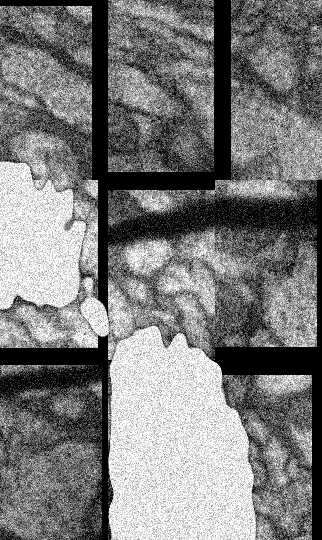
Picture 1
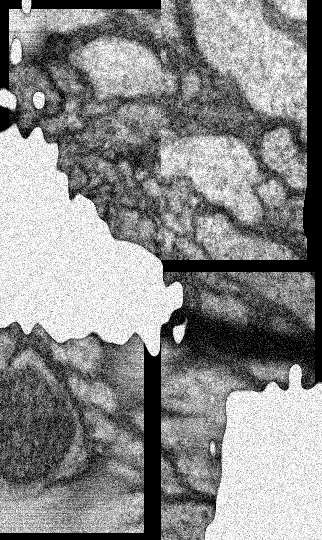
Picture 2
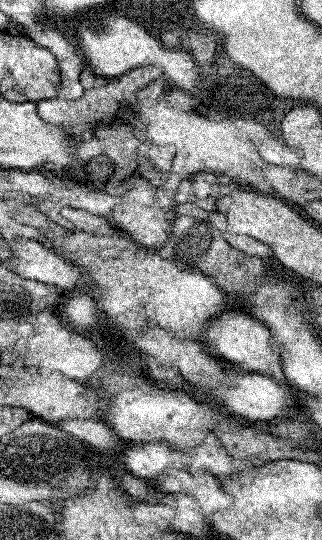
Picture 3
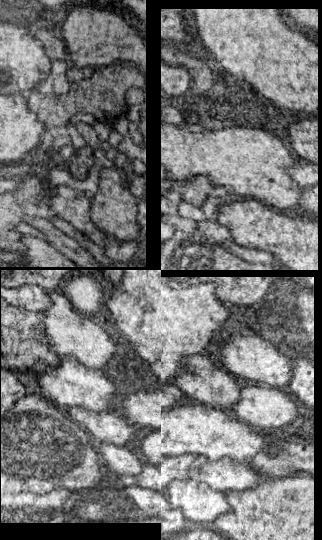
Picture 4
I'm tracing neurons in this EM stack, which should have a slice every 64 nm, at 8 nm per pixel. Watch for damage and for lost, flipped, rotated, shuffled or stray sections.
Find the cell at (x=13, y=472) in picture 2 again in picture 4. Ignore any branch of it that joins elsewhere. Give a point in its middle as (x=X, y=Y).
(x=34, y=449)

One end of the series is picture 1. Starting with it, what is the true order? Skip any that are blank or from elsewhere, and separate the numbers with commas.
1, 3, 4, 2

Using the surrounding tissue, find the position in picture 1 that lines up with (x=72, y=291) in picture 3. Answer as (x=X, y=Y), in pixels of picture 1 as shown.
(x=178, y=125)

